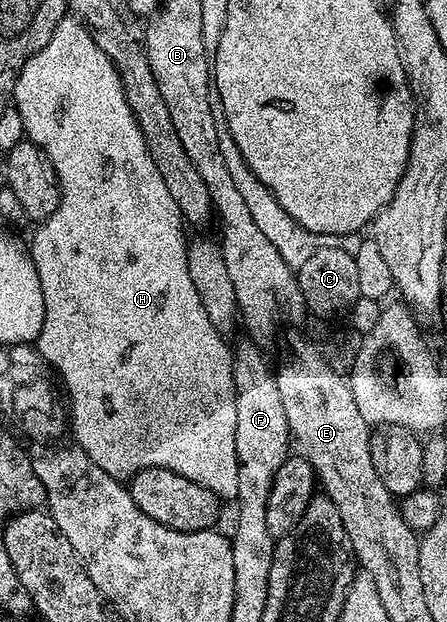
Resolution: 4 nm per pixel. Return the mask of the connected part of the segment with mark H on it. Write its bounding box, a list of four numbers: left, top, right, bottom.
[24,16,239,500]

